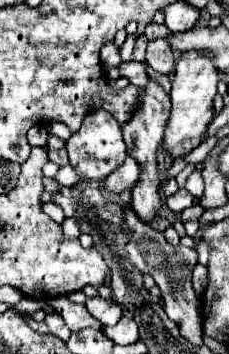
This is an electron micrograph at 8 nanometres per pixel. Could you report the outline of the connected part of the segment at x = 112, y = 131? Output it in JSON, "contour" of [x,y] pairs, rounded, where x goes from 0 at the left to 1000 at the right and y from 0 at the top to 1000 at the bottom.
{"contour":[[[397,311],[371,322],[354,362],[284,401],[301,429],[301,463],[328,475],[354,508],[450,508],[502,475],[520,475],[555,441],[546,401],[528,390],[528,350],[459,311]]]}

